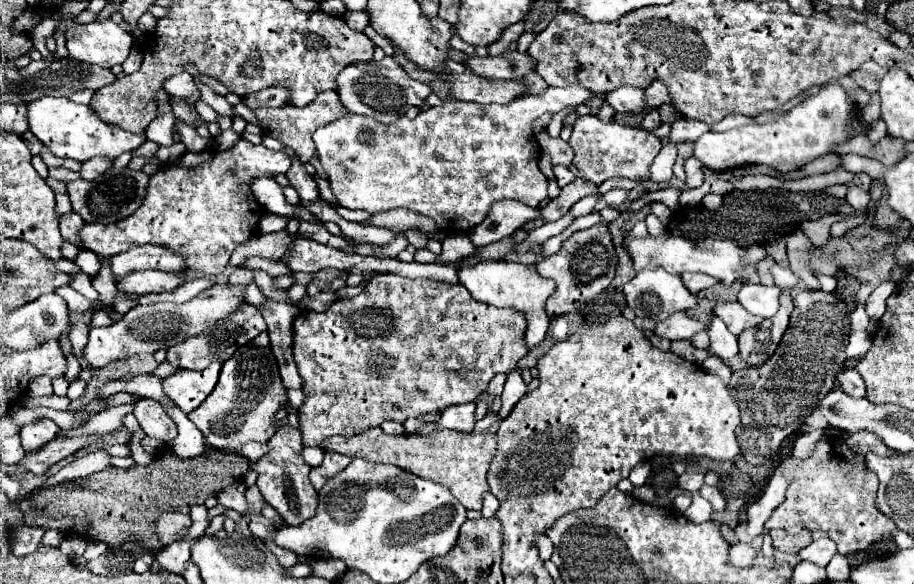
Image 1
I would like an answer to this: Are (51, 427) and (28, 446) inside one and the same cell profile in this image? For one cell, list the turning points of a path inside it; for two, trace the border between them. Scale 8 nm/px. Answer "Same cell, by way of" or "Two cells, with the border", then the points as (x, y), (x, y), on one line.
Same cell, by way of (35, 441)

